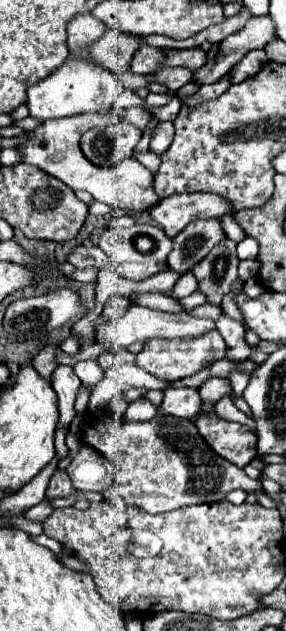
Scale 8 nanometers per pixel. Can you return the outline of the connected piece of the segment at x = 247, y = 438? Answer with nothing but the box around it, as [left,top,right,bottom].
[195,412,257,468]

